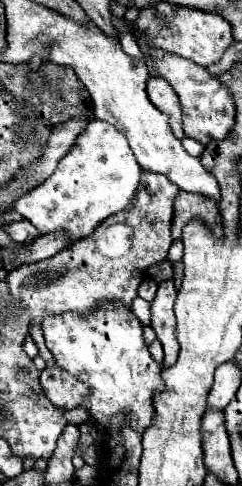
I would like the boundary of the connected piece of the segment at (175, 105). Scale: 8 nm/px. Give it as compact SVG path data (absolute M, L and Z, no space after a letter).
M149 78L147 80L147 94L149 94L149 100L161 112L169 114L171 130L173 130L175 138L183 140L185 134L183 134L183 128L181 128L181 104L179 104L179 98L177 98L173 86L169 86L169 82L163 80L163 78Z

